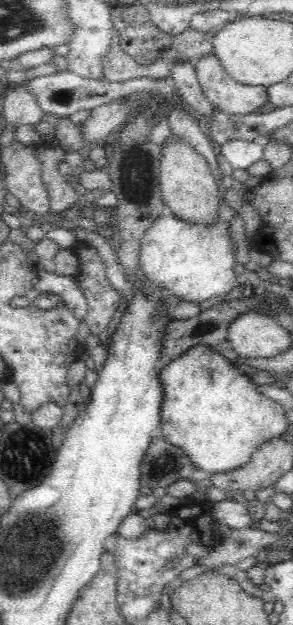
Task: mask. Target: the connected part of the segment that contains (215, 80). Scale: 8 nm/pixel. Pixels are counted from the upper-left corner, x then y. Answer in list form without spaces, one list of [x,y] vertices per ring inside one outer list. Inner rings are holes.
[[[213,53],[199,57],[196,65],[193,66],[204,97],[206,97],[214,108],[228,114],[247,114],[248,112],[254,112],[257,107],[267,103],[267,88],[238,83],[238,81],[232,79],[225,72],[219,59]]]

